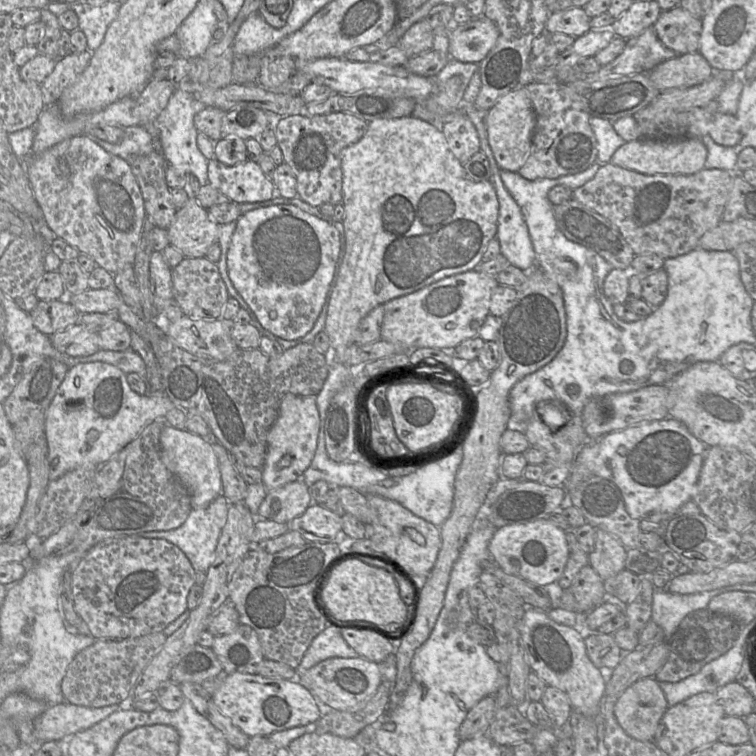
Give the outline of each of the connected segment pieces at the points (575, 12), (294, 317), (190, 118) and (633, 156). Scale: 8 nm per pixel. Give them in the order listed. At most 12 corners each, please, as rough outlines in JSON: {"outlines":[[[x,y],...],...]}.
{"outlines":[[[582,7],[552,12],[545,32],[579,37],[590,31]],[[295,205],[247,211],[228,276],[282,339],[313,329],[341,236]],[[180,83],[157,117],[169,165],[209,183],[194,116],[206,105]],[[641,138],[610,163],[645,175],[704,169],[699,138]]]}

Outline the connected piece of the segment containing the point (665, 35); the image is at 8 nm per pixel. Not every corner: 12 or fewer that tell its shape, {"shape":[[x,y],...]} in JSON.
{"shape":[[662,11],[653,26],[677,55],[699,53],[702,19]]}

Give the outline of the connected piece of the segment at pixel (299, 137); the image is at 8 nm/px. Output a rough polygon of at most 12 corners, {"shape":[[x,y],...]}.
{"shape":[[296,114],[274,127],[297,196],[342,202],[342,151],[368,122]]}

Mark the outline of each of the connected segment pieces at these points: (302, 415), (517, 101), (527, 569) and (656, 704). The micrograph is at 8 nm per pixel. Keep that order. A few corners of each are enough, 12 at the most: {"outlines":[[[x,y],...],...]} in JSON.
{"outlines":[[[285,394],[268,432],[262,483],[301,479],[320,427],[316,396]],[[526,87],[486,113],[500,170],[530,155],[536,115]],[[550,519],[497,528],[488,553],[505,573],[540,586],[569,558]],[[655,677],[614,704],[630,737],[653,742],[669,705]]]}

